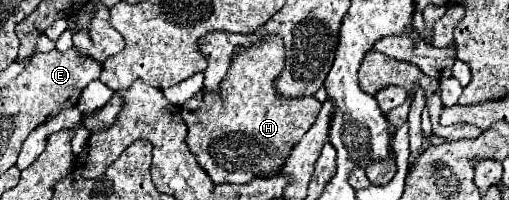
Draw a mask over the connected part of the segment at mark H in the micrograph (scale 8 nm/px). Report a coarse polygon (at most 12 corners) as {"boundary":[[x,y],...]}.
{"boundary":[[279,37],[181,107],[213,183],[277,173],[321,101],[281,99]]}

